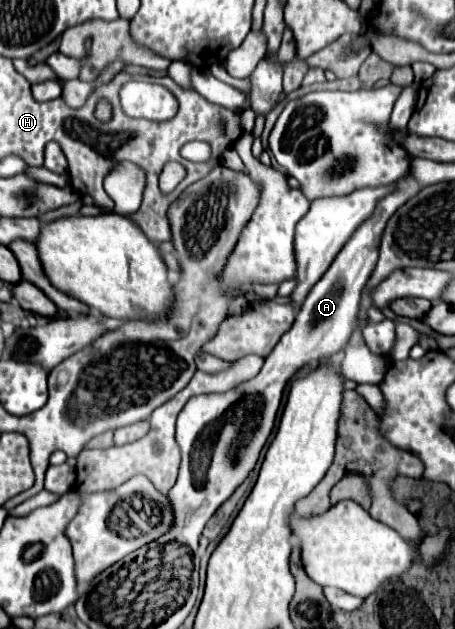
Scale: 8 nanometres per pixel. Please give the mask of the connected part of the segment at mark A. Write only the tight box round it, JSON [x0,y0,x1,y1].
[154,176,420,550]

